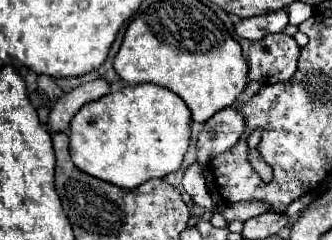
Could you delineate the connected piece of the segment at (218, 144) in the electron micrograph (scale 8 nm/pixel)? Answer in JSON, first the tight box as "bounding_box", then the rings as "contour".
{"bounding_box":[197,108,245,166],"contour":[[[223,108],[205,122],[197,138],[197,164],[209,166],[211,160],[229,150],[243,134],[245,120],[235,108]]]}

